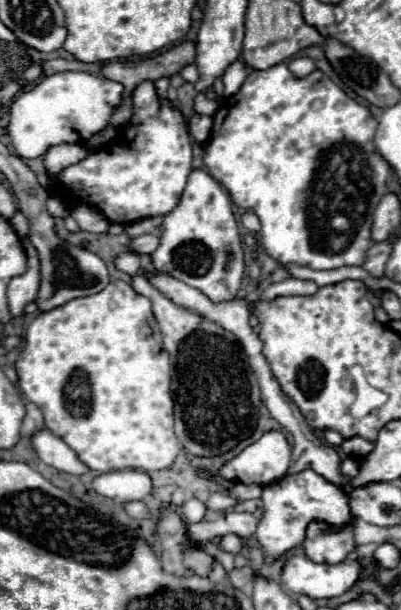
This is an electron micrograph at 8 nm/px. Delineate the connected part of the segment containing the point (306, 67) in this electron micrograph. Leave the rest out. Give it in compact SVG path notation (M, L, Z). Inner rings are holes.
M295 57L293 59L293 73L295 77L305 77L315 69L315 63L309 57Z

